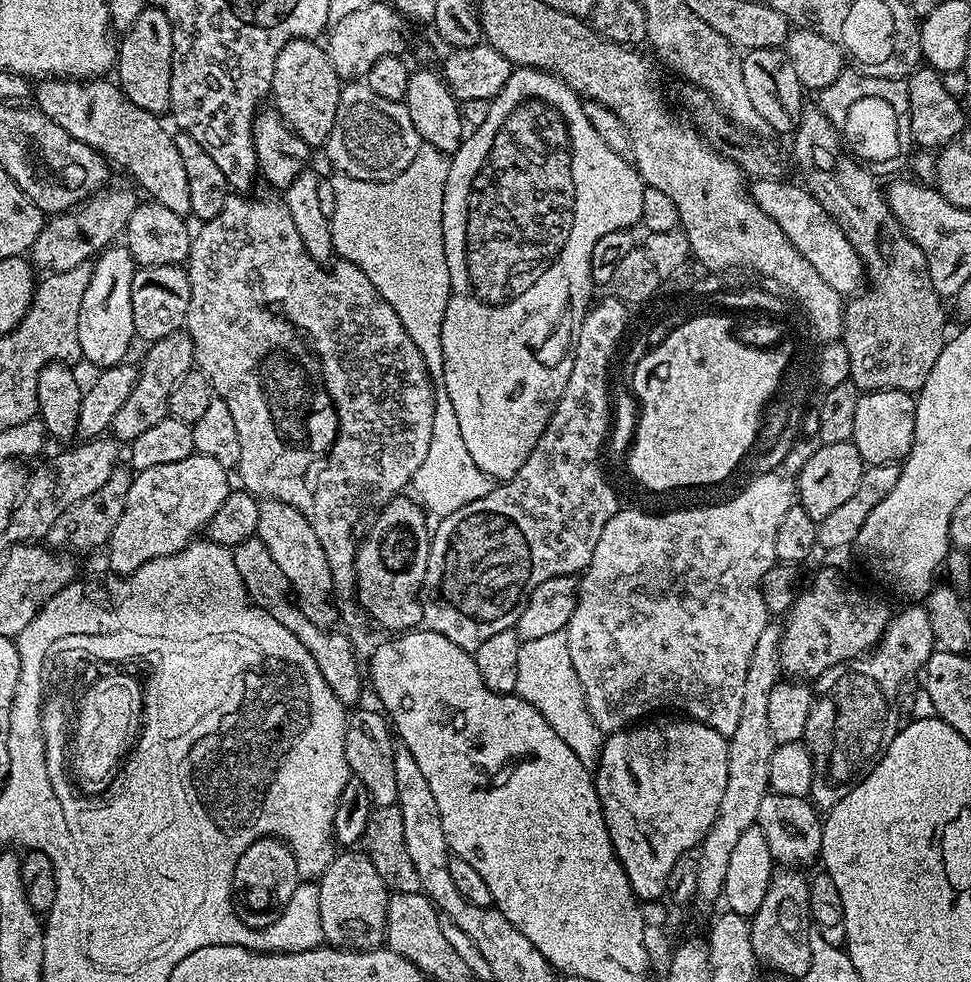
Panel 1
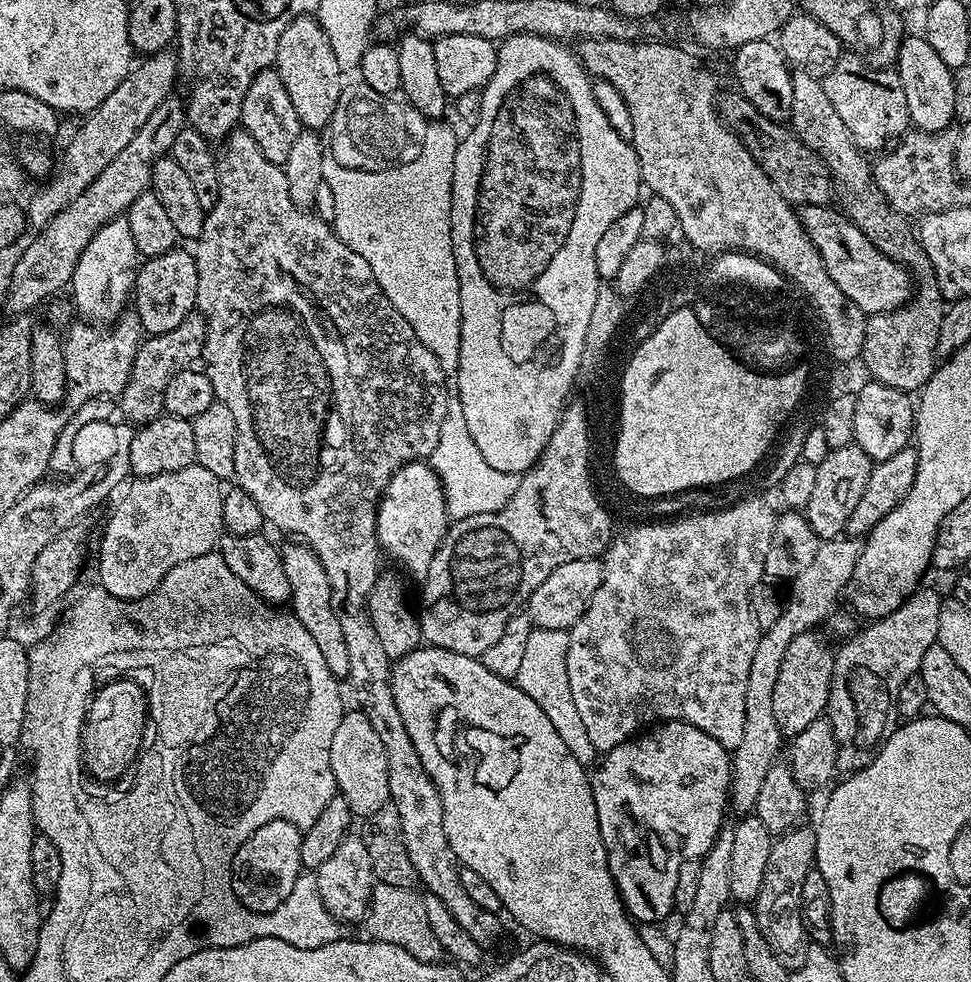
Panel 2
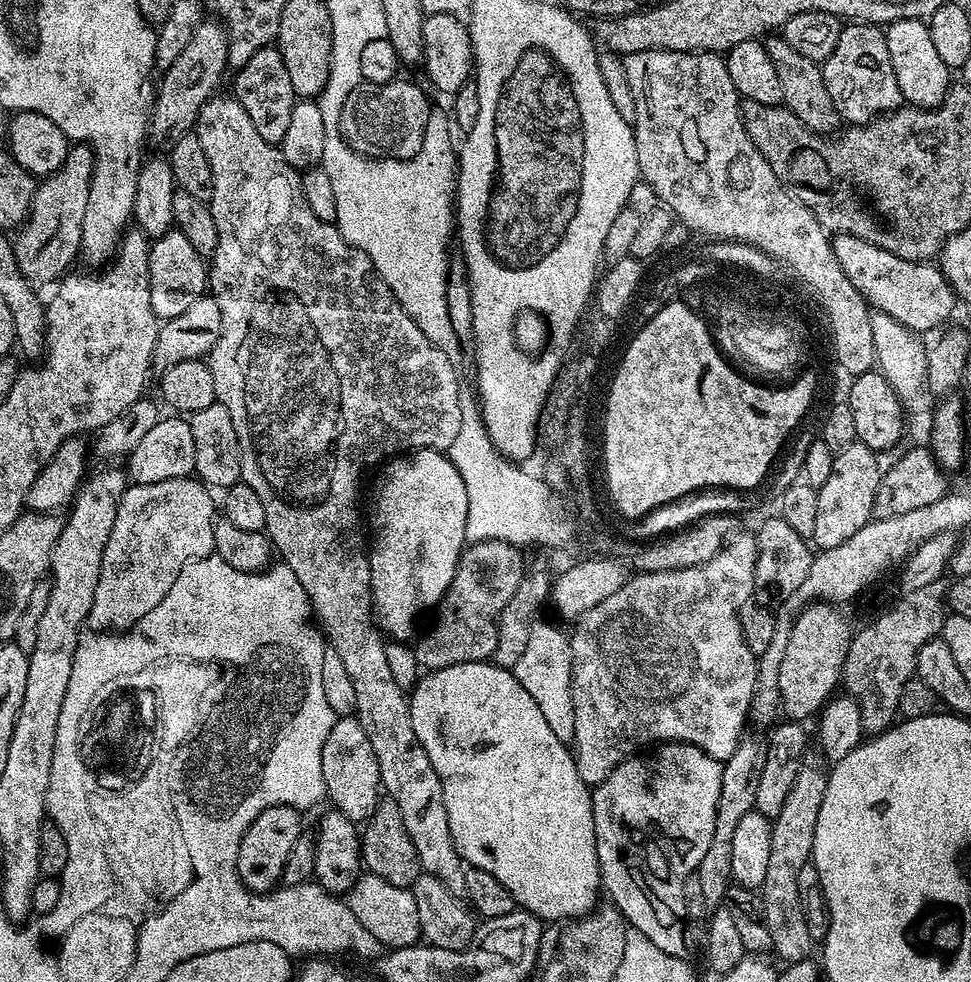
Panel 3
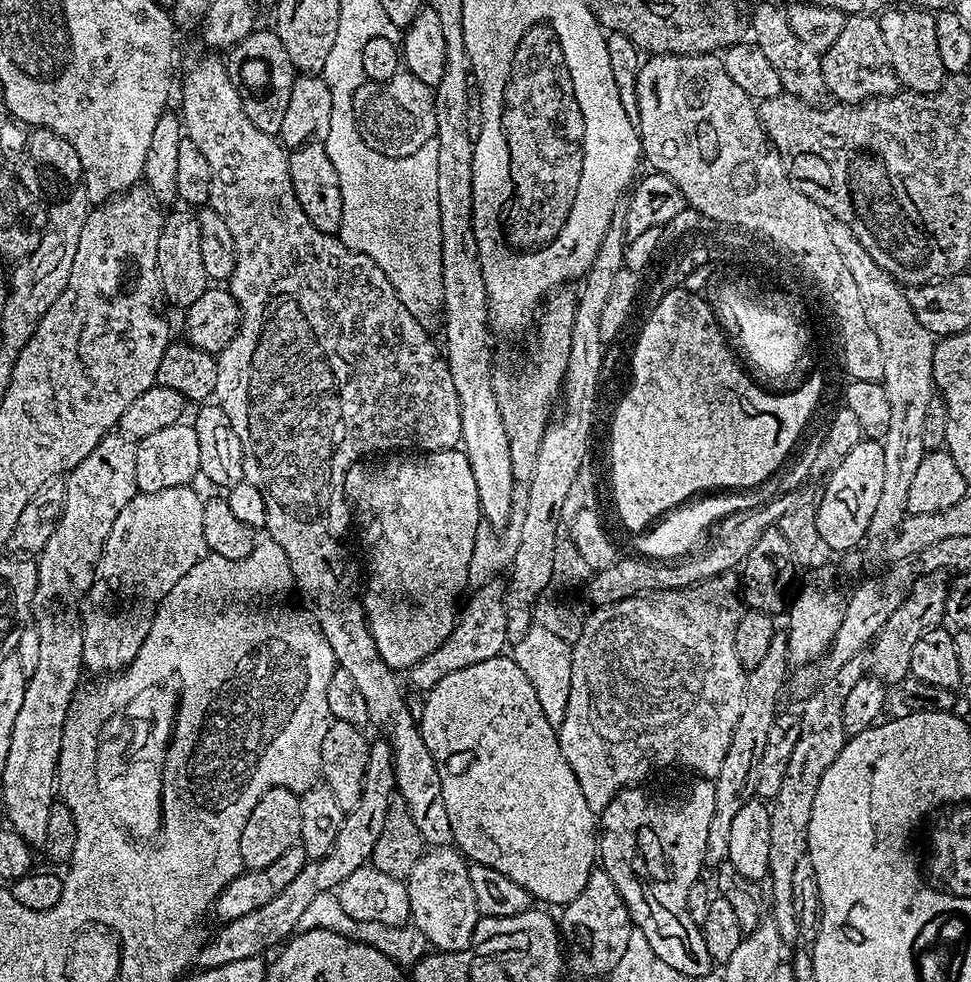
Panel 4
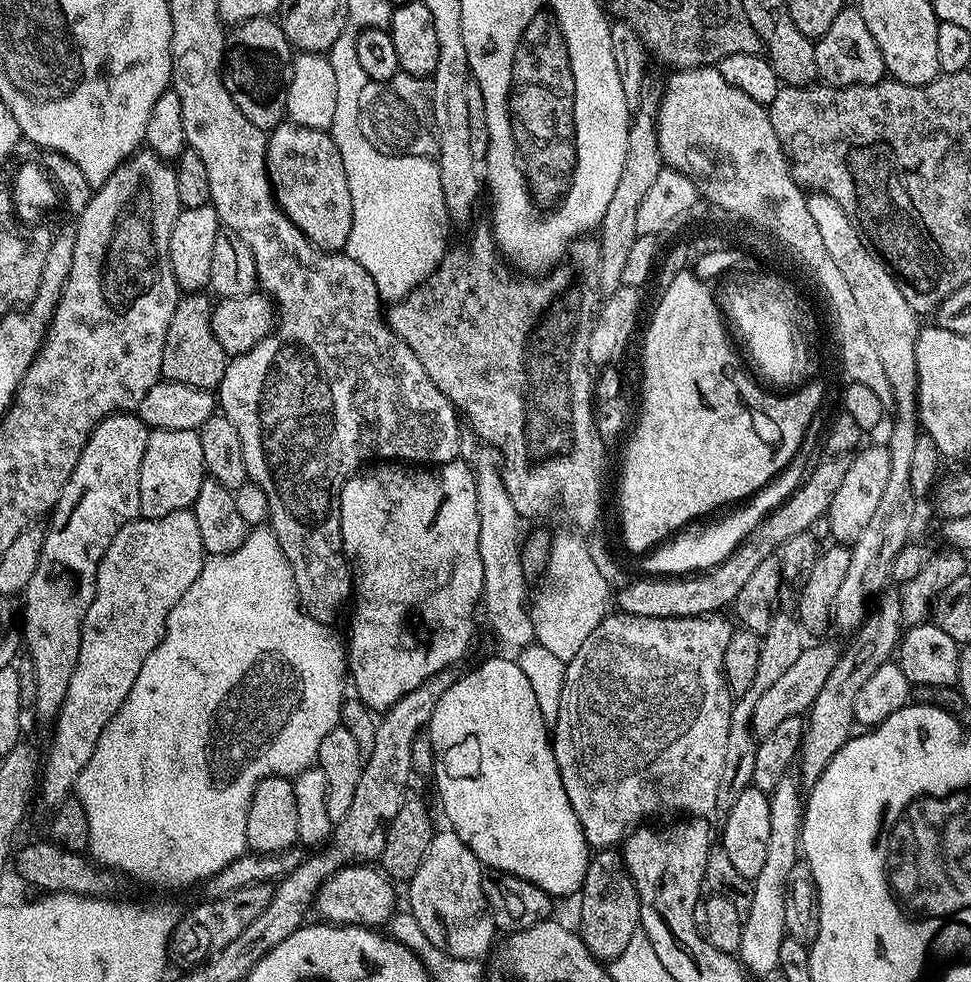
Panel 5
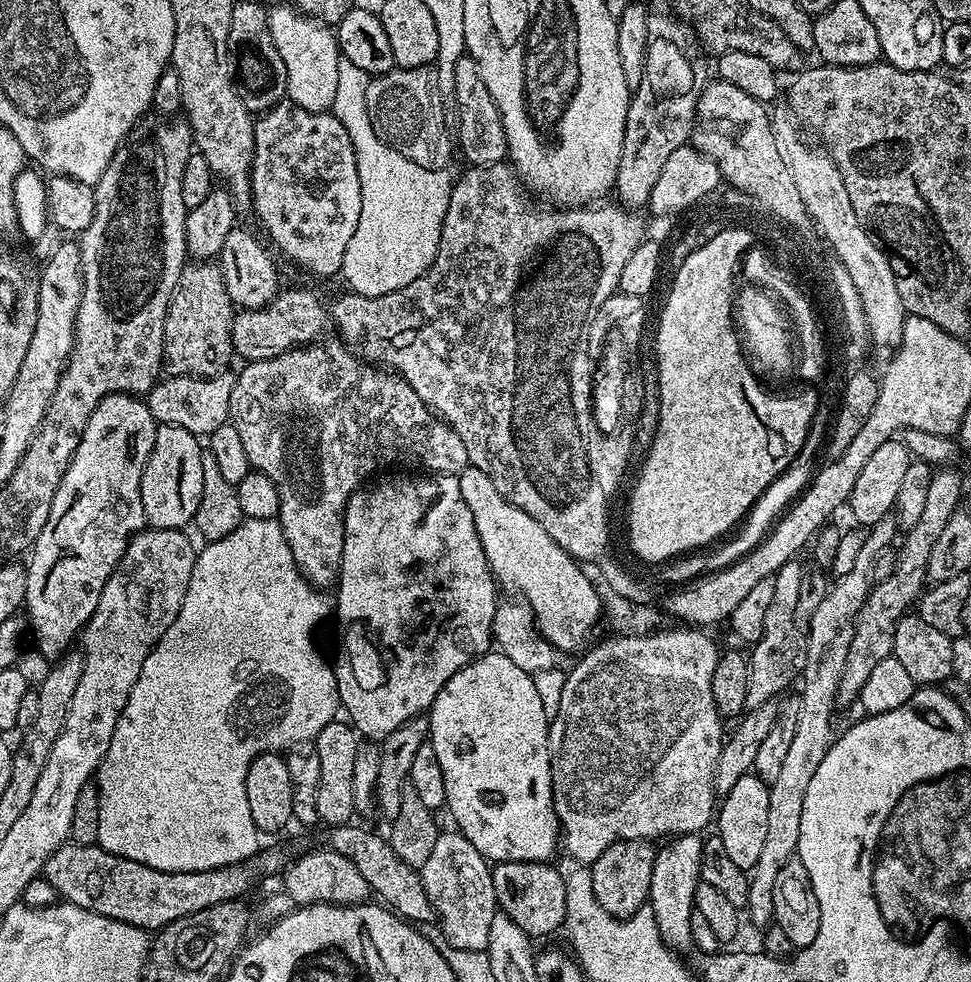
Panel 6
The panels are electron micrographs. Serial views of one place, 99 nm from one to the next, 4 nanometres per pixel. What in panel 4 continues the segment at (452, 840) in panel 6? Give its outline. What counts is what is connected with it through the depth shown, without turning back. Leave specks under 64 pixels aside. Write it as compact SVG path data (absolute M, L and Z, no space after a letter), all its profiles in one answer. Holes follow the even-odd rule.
M438 846L433 850L425 851L420 861L414 866L414 870L410 870L408 875L406 883L410 898L411 923L419 935L421 932L425 936L423 939L429 945L433 944L436 952L468 952L473 945L472 939L482 917L478 902L474 898L474 886L470 886L468 866L469 861L455 847Z

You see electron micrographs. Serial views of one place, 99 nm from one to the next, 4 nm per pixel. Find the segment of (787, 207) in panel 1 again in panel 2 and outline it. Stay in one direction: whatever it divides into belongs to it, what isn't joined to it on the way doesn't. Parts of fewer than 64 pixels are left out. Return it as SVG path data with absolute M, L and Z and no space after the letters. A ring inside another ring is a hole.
M801 204L798 215L806 234L810 234L810 242L820 252L822 266L826 266L830 278L838 285L838 290L854 302L865 314L892 312L908 303L913 291L914 281L903 263L892 260L843 211L835 207L828 208L824 204Z

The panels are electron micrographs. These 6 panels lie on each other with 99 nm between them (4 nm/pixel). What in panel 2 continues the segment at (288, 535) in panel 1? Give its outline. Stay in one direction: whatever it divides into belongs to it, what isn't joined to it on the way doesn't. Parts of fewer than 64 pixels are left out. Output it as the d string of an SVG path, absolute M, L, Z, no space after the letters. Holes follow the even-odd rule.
M288 542L280 548L282 566L286 570L286 578L290 581L291 615L295 616L318 645L322 659L326 662L326 670L337 678L347 678L350 674L350 658L346 647L346 637L342 631L342 622L338 606L332 600L330 578L326 578L326 570L322 570L322 562L312 553L311 548L303 542Z

